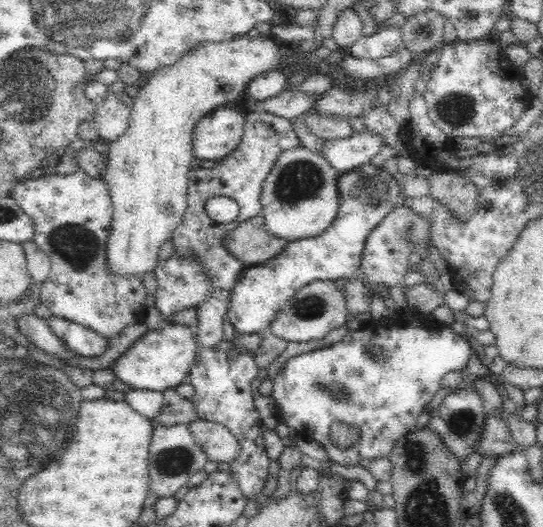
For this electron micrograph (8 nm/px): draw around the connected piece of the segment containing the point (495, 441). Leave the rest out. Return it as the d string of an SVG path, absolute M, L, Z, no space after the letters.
M494 414L485 417L476 451L484 455L512 453L518 449L518 442L510 435L507 420L501 420Z

